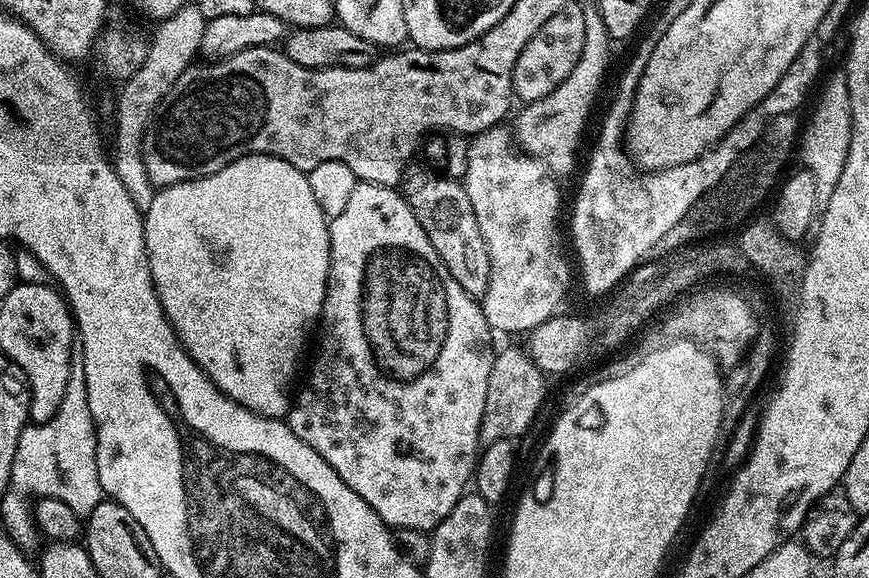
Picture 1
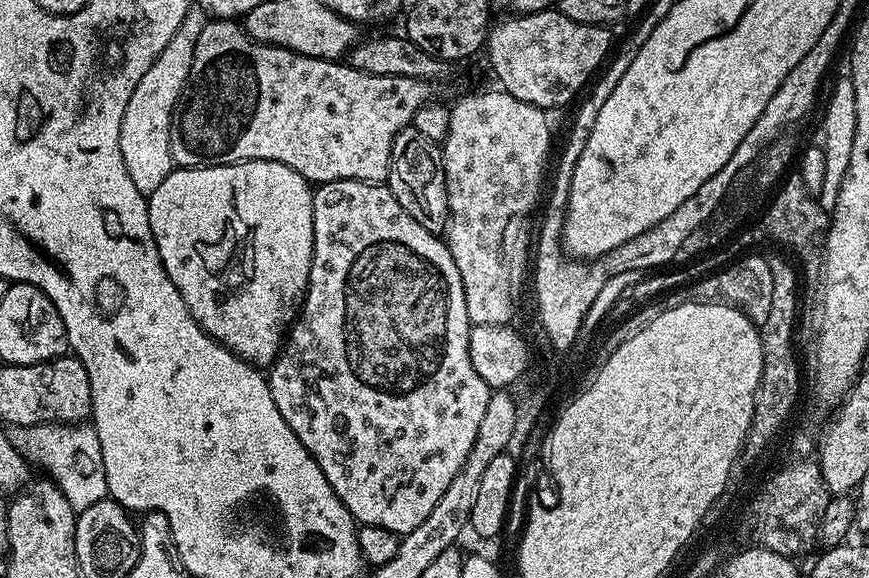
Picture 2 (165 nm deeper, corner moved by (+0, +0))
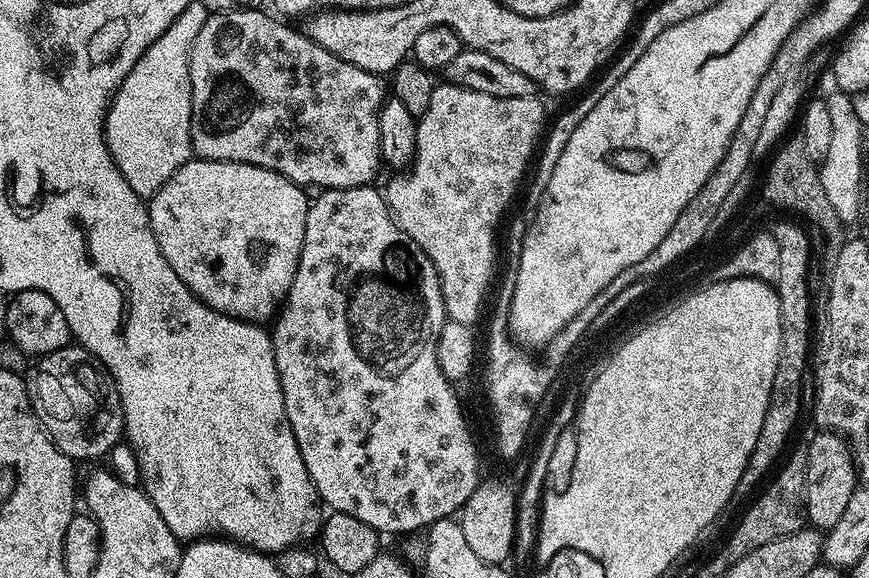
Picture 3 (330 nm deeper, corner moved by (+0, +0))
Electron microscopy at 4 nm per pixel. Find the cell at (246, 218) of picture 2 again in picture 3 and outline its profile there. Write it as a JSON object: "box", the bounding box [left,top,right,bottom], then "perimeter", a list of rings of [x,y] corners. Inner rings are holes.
{"box":[147,158,310,322],"perimeter":[[[193,158],[187,160],[170,178],[170,182],[163,184],[158,191],[147,201],[148,221],[154,230],[154,238],[158,238],[158,250],[174,266],[174,274],[182,278],[182,282],[189,290],[203,302],[209,304],[214,310],[222,314],[232,316],[236,320],[250,320],[253,322],[268,322],[277,315],[278,309],[288,298],[288,291],[294,282],[294,274],[298,270],[298,258],[302,254],[304,235],[306,234],[306,214],[310,196],[305,189],[292,180],[287,180],[282,174],[278,174],[269,168],[254,166],[253,164],[239,164],[233,160],[202,160]]]}

